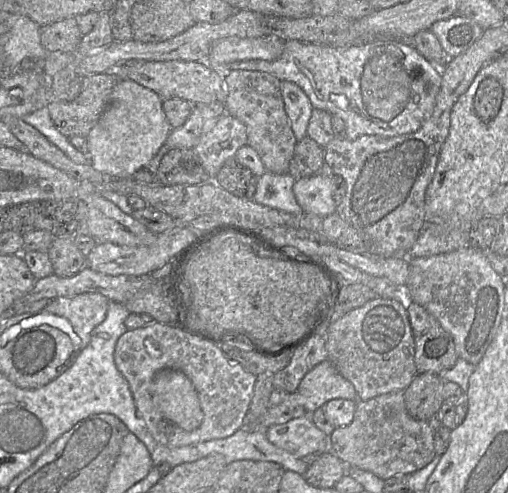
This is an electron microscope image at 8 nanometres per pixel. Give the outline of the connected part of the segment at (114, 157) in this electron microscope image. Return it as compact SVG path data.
M119 79L107 108L86 137L89 163L95 170L112 177L131 178L153 159L171 131L163 110L163 99L134 81Z

